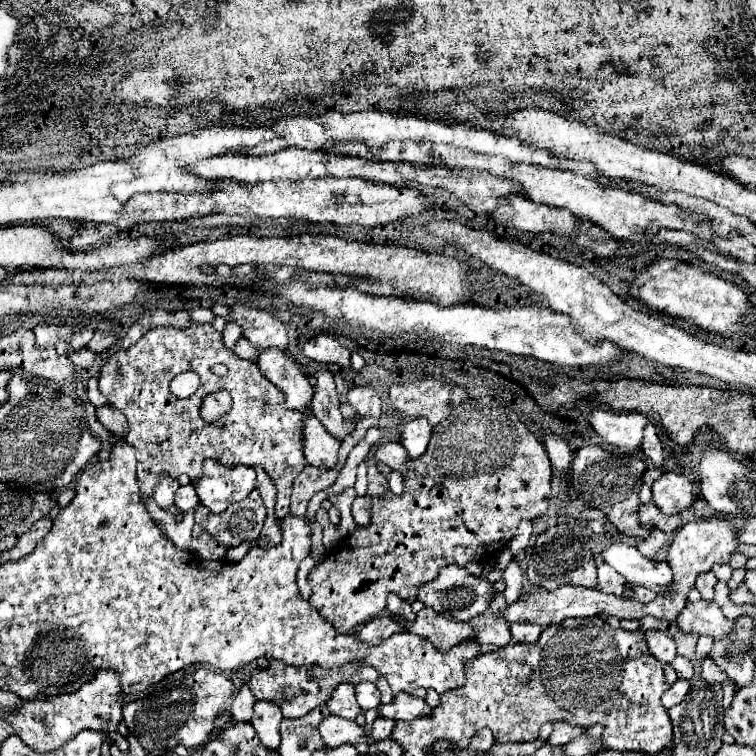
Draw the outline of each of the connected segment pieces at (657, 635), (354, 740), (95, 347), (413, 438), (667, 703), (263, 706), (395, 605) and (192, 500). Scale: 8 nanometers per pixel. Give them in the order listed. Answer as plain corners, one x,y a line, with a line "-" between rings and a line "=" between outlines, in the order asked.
655,630
647,632
647,642
649,642
651,654
661,664
669,664
677,656
677,652
675,652
675,640
673,640
673,636
669,632
655,632
=
329,716
321,722
319,732
321,732
321,736
329,748
337,748
341,744
353,744
361,754
365,754
369,750
365,730
353,720
=
95,330
95,334
93,334
93,338
89,340
87,348
93,350
93,352
105,352
105,350
109,350
113,344
115,344
115,336
113,336
113,334
=
415,418
401,426
401,444
409,452
411,458
419,458
429,444
433,426
425,418
=
677,680
675,684
671,684
671,688
663,696
663,706
671,708
671,706
679,704
685,698
687,690
689,690
689,682
687,680
=
255,700
253,710
255,714
253,714
251,724
255,726
261,742
267,748
277,750
279,748
279,722
283,720
281,708
273,704
273,700
=
391,594
391,596
387,598
387,610
389,610
391,614
395,614
395,616
401,616
401,618
407,620
407,622
413,622
413,620
415,620
415,612
411,610
411,604
405,602
403,598
397,598
395,594
=
193,484
177,488
177,492
175,492
175,506
177,508
181,508
183,512
187,512
187,510
193,510
197,504
199,504
199,500
197,500

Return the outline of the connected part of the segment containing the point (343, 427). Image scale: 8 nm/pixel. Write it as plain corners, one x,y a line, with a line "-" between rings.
327,368
317,370
317,374
313,376
313,388
315,388
315,396
311,400
313,414
337,440
343,440
347,434
355,430
355,418
343,420
339,412
339,396
335,390
333,374

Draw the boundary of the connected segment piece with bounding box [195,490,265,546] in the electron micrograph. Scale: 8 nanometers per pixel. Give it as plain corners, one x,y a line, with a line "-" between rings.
253,490
245,500
231,504
225,512
213,514
205,506
195,508
195,522
201,524
221,544
239,546
245,540
255,540
265,520
265,504
261,494

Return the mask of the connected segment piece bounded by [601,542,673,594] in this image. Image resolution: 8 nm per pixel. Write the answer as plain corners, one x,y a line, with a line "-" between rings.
611,542
601,552
601,560
613,566
629,584
641,584
657,594
671,592
673,572
667,562
645,558
635,546
625,542

